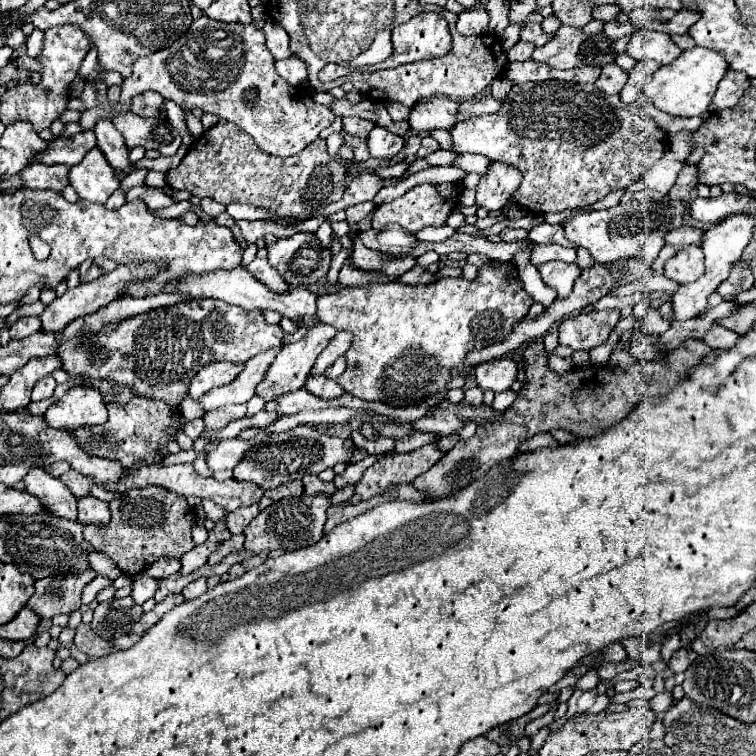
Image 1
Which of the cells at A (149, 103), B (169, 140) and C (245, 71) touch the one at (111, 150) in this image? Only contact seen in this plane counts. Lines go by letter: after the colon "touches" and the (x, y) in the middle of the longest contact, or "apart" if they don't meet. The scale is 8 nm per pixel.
A: apart
B: touches (120, 134)
C: touches (100, 119)

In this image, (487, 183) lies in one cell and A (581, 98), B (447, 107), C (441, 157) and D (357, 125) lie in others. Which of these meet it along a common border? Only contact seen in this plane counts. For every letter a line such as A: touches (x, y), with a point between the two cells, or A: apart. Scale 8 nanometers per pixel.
A: touches (515, 167)
B: apart
C: apart
D: apart

